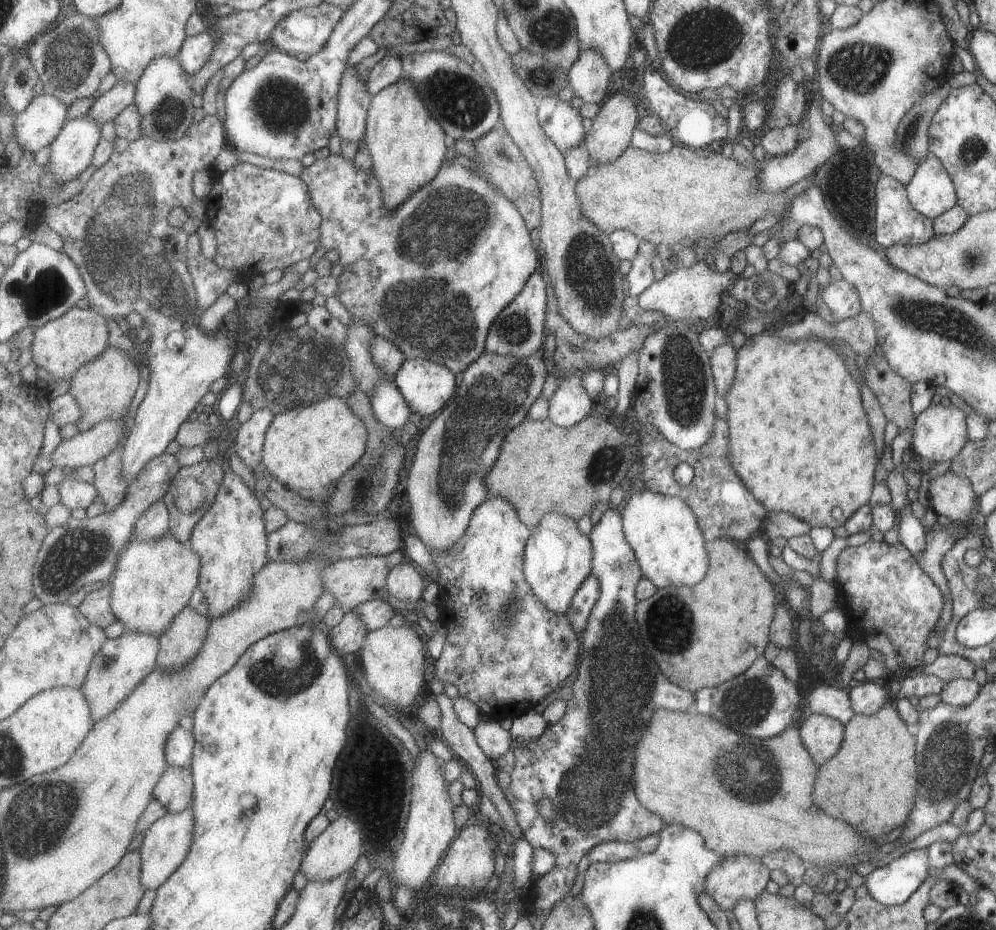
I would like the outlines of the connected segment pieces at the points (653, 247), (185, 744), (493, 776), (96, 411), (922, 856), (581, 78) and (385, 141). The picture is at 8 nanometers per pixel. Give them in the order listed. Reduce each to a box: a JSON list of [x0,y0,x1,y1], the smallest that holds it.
[[628,241,658,298],[168,724,197,768],[437,692,526,840],[69,346,142,432],[865,848,928,906],[570,48,610,105],[365,77,448,212]]

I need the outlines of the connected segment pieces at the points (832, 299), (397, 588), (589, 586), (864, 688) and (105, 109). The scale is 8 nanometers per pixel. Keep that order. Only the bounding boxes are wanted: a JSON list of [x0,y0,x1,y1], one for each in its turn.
[[822,278,861,321],[388,561,428,602],[568,573,601,634],[849,680,891,715],[90,80,138,127]]

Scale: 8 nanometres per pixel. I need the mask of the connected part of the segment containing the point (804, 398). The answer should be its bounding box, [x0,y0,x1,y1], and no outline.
[726,330,878,528]

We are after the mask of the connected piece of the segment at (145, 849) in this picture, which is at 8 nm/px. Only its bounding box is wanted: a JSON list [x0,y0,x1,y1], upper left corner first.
[141,806,196,890]

